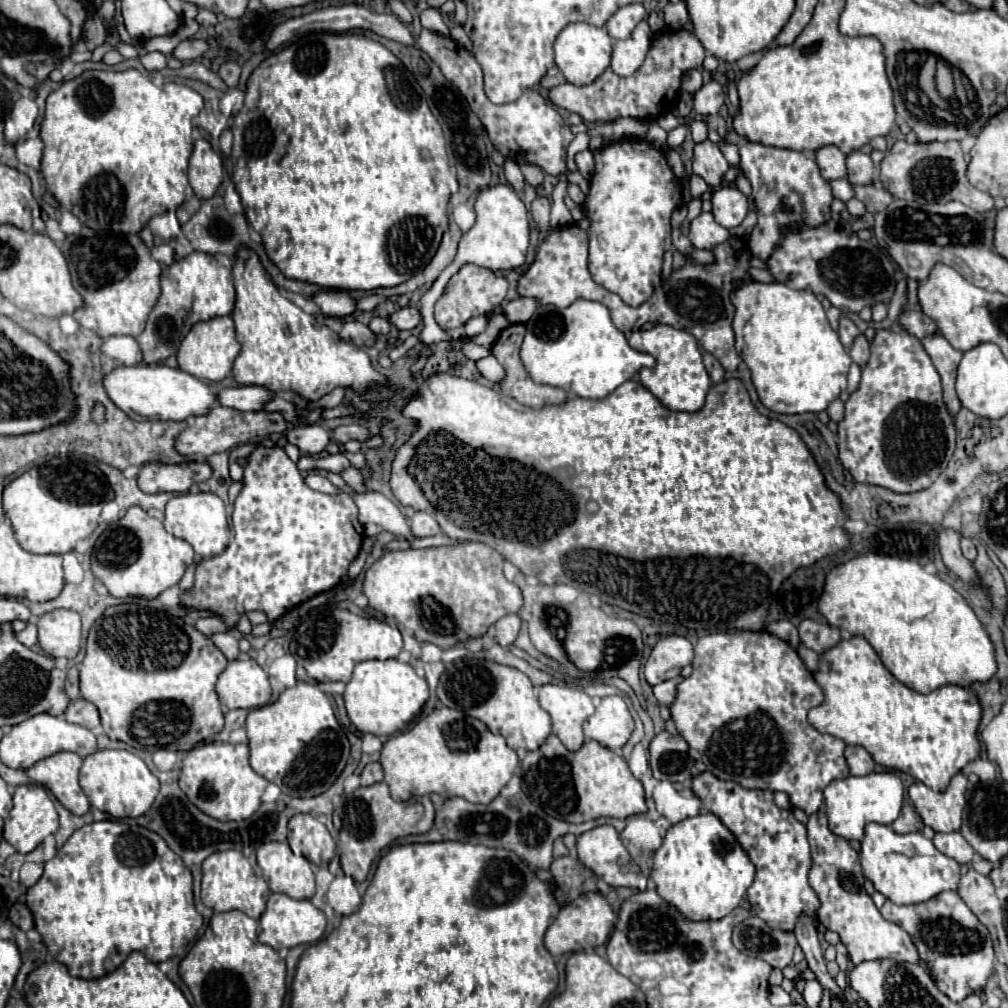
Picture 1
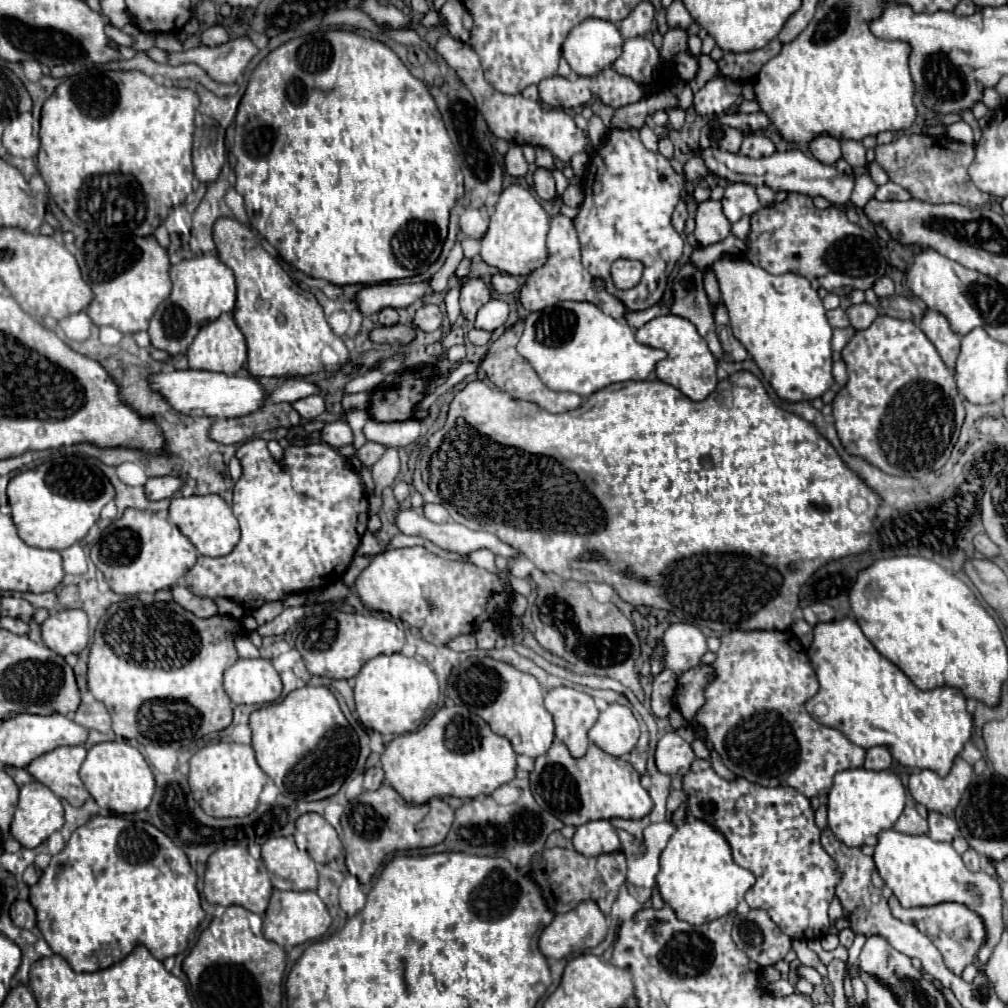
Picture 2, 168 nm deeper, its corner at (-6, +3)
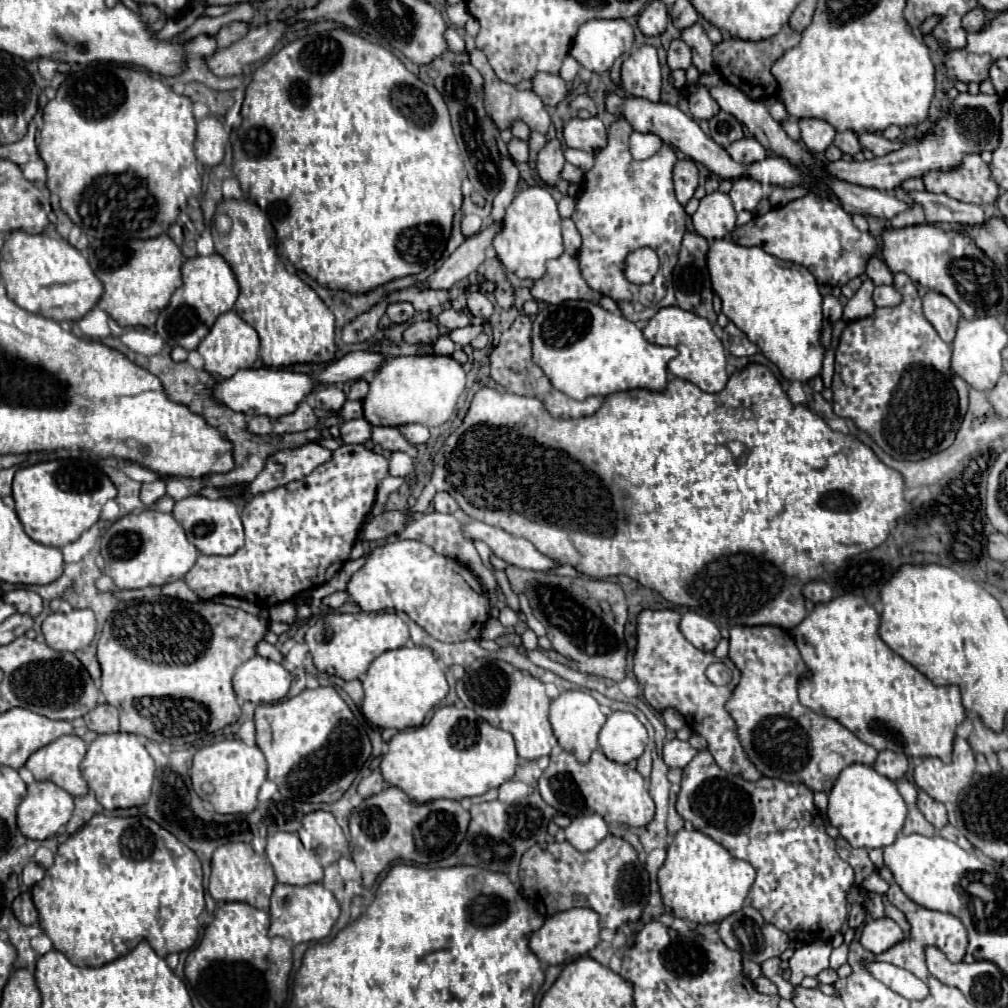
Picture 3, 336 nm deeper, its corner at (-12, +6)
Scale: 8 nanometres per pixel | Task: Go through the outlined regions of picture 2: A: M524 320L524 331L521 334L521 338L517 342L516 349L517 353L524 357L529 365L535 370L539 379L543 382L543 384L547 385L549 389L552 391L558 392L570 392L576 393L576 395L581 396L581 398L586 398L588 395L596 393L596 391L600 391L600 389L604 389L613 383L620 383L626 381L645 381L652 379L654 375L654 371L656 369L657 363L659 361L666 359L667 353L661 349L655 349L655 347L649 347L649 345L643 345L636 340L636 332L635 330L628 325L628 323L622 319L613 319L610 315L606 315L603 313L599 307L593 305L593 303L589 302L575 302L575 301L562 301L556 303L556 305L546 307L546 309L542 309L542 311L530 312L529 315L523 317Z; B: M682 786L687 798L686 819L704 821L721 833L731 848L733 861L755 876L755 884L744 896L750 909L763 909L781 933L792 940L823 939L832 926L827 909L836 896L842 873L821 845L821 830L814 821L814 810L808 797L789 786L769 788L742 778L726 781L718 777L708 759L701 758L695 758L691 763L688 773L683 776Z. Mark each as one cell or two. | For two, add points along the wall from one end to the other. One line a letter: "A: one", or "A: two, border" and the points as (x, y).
A: one
B: one

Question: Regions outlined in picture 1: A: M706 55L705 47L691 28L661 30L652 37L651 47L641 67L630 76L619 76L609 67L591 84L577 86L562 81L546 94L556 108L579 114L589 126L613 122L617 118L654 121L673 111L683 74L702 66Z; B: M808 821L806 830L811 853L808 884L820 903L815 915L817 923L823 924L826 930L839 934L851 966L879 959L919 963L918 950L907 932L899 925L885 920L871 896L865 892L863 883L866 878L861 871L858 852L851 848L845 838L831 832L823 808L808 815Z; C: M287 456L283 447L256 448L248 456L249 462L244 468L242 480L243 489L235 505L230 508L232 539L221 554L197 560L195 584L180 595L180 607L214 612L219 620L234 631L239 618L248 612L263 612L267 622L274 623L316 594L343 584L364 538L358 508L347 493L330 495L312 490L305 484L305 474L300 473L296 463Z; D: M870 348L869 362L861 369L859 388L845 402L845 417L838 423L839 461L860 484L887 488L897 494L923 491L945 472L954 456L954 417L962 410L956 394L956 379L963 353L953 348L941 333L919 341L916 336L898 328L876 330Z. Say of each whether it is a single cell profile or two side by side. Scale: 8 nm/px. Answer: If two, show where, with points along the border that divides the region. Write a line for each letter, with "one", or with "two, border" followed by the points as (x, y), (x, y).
A: one
B: one
C: one
D: two, border (922, 341), (921, 345), (939, 376), (944, 406), (953, 417)

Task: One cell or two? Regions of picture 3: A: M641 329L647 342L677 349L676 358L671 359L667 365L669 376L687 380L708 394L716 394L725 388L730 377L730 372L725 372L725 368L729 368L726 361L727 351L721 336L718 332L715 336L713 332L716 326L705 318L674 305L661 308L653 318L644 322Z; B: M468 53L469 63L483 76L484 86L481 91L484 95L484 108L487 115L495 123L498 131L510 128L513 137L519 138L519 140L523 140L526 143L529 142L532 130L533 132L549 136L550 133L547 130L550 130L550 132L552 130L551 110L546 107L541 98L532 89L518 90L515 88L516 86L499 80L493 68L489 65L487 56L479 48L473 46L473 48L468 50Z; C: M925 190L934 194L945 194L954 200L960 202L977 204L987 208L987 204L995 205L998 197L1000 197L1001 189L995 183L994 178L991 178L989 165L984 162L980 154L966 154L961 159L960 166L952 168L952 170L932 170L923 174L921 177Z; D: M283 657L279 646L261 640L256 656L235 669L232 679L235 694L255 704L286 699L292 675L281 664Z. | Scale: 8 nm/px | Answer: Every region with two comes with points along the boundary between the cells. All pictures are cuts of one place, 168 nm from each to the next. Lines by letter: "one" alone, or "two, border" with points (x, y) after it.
A: one
B: two, border (511, 128), (520, 120), (531, 130)
C: one
D: two, border (256, 655), (262, 655), (280, 663)

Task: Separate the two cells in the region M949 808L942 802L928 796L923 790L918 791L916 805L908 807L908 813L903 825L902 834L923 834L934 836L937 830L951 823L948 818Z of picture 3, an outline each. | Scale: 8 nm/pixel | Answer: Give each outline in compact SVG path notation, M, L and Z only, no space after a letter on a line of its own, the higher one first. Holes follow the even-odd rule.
M923 790L918 791L916 806L923 812L925 819L938 831L952 822L952 820L948 818L950 811L948 806L942 802L937 802L937 800L928 796Z
M916 805L908 807L908 813L903 825L902 834L923 834L923 836L934 836L937 830L925 819L925 815Z

